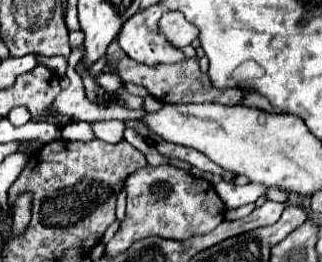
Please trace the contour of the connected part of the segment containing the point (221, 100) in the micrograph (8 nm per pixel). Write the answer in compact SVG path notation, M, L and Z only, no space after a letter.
M112 42L108 46L108 64L116 64L118 72L122 76L122 82L134 82L140 84L148 90L148 94L152 94L156 100L160 102L168 102L168 104L190 104L190 102L218 102L218 104L238 104L244 98L244 90L242 88L214 88L208 80L208 76L204 72L200 72L198 68L198 60L196 58L188 58L180 64L162 64L156 68L144 68L144 64L136 64L134 60L128 60L128 56L124 56L124 50Z

